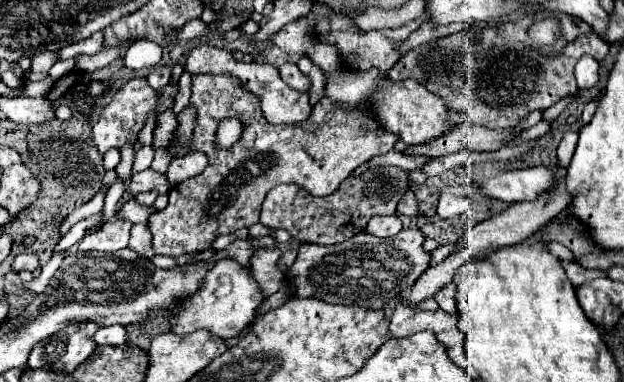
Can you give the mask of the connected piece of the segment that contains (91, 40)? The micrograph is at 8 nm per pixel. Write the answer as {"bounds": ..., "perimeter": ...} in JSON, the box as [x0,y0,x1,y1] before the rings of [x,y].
{"bounds":[60,31,104,59],"perimeter":[[[96,31],[94,35],[90,35],[88,39],[84,41],[78,41],[78,43],[72,43],[64,49],[60,49],[60,59],[68,59],[68,57],[76,57],[80,53],[88,53],[88,55],[96,55],[104,49],[104,33],[102,31]]]}

